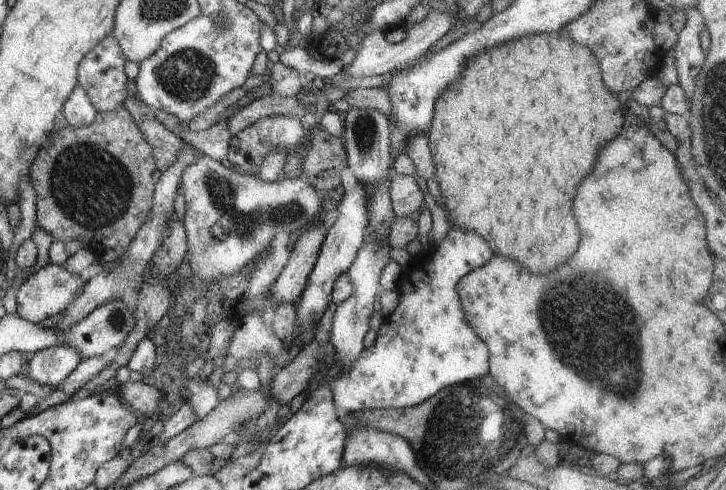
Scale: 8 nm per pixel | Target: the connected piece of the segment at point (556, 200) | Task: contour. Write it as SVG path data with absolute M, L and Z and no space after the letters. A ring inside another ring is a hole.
M564 33L528 34L522 38L514 38L504 44L498 44L498 46L490 46L488 50L476 54L466 66L462 66L462 76L458 80L454 80L448 88L444 88L440 98L436 100L427 134L433 162L437 169L436 181L442 192L441 206L446 208L446 214L448 214L452 226L464 228L470 232L478 232L490 244L494 254L520 262L526 270L530 270L536 276L548 274L552 270L556 270L558 266L566 264L566 260L570 260L574 250L578 248L580 230L572 216L572 200L574 200L576 188L582 182L582 178L586 178L592 172L598 150L604 148L608 142L612 142L627 124L624 105L618 100L618 94L612 92L602 82L600 72L600 62L596 60L594 52L588 46L568 38Z

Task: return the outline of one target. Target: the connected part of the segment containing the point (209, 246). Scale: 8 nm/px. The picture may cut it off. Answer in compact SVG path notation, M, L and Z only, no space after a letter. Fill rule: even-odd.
M202 154L202 156L192 164L192 166L188 166L188 170L184 170L184 172L182 172L180 190L184 192L184 198L186 200L186 213L183 220L184 228L187 232L188 248L186 250L186 254L189 255L189 259L186 264L189 265L189 268L192 271L192 277L200 276L204 282L212 282L212 280L216 280L216 278L220 278L220 276L222 276L222 278L226 278L226 276L228 276L231 280L235 273L240 272L240 270L248 266L248 264L256 264L256 256L262 256L268 250L272 249L270 244L272 244L272 240L274 240L277 234L280 232L292 233L294 230L304 228L304 226L309 227L316 221L321 210L328 206L328 203L323 202L322 194L316 192L316 188L312 188L304 178L285 178L282 181L276 180L276 182L268 182L268 180L258 178L257 175L246 174L242 173L240 170L236 170L235 168L224 167L220 161L214 160L214 158L204 154Z

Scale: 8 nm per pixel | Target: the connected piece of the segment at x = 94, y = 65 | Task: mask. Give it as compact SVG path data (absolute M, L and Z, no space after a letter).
M108 35L79 62L77 82L86 90L88 98L97 112L108 112L108 110L112 112L120 106L125 106L124 100L126 100L126 92L128 92L126 84L129 80L126 70L124 70L126 59L118 41L113 36Z

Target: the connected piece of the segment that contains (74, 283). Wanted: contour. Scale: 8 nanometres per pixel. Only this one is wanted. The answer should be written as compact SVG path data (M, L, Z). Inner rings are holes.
M48 263L26 278L22 286L16 292L17 312L19 317L25 321L39 324L45 318L60 314L67 309L75 299L74 294L78 290L83 290L84 280L79 274L72 274L66 270L63 264Z

